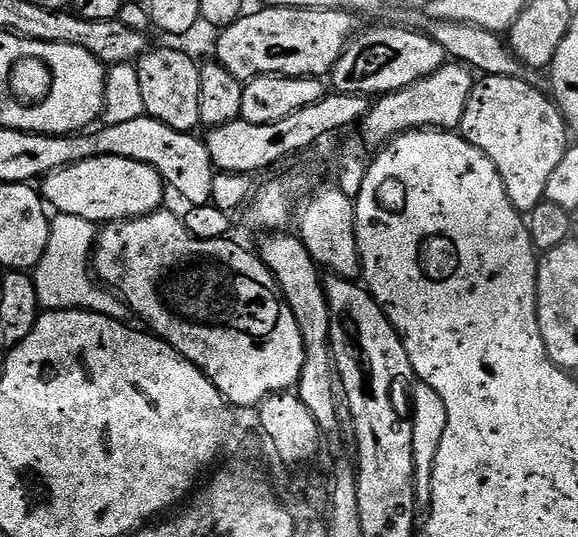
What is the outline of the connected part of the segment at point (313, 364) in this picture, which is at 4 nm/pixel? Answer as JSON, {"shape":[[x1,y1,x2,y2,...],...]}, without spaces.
{"shape":[[283,232,278,236,264,238,267,239,264,240,263,247,258,247,257,253,269,268,269,272,275,277,275,282,279,285,279,293,289,304,289,308,293,312,293,320,297,320,297,328,301,328,301,336,305,344,305,364,299,377,297,393,305,404,305,408,309,408,309,412,313,412,313,420,317,420,320,431,335,430,339,426,341,406,340,403,339,406,335,403,335,394,337,398,337,375,335,373,335,363,331,357,331,313,323,287,324,275,321,273,321,268,313,260,313,256,309,256,309,248,305,248,303,241,294,233]]}

